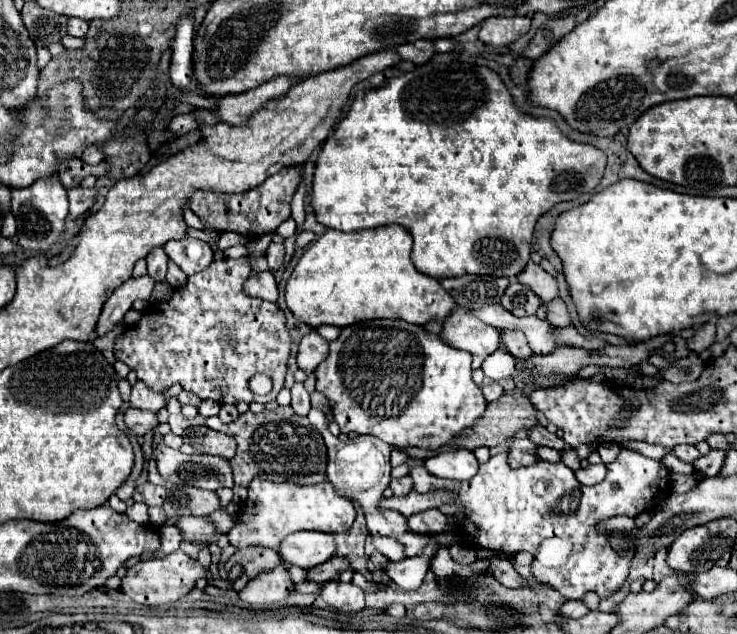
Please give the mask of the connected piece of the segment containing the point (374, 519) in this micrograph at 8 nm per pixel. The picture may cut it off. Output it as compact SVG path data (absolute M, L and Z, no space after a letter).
M312 408L308 414L310 424L322 434L326 448L328 448L328 472L326 478L328 482L334 486L336 494L342 498L348 498L352 502L358 502L364 510L366 516L366 526L370 530L370 534L378 536L392 536L398 542L402 542L406 546L406 556L416 556L422 552L422 548L428 544L428 536L422 534L414 534L406 528L406 518L402 518L402 514L398 514L396 510L382 510L380 502L384 500L384 490L388 488L390 482L390 452L392 446L382 442L380 438L374 436L356 436L354 440L342 440L340 436L330 434L328 430L328 420L326 416Z

